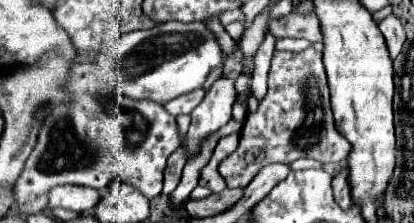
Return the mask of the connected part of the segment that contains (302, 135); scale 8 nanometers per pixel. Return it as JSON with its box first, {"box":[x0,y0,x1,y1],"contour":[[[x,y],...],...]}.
{"box":[218,48,350,188],"contour":[[[314,48],[302,52],[276,50],[268,72],[268,94],[258,110],[246,116],[240,130],[240,144],[220,162],[218,172],[224,176],[228,188],[244,188],[266,164],[290,164],[298,158],[314,158],[324,164],[342,162],[348,152],[350,144],[334,128],[322,52],[316,52]]]}

